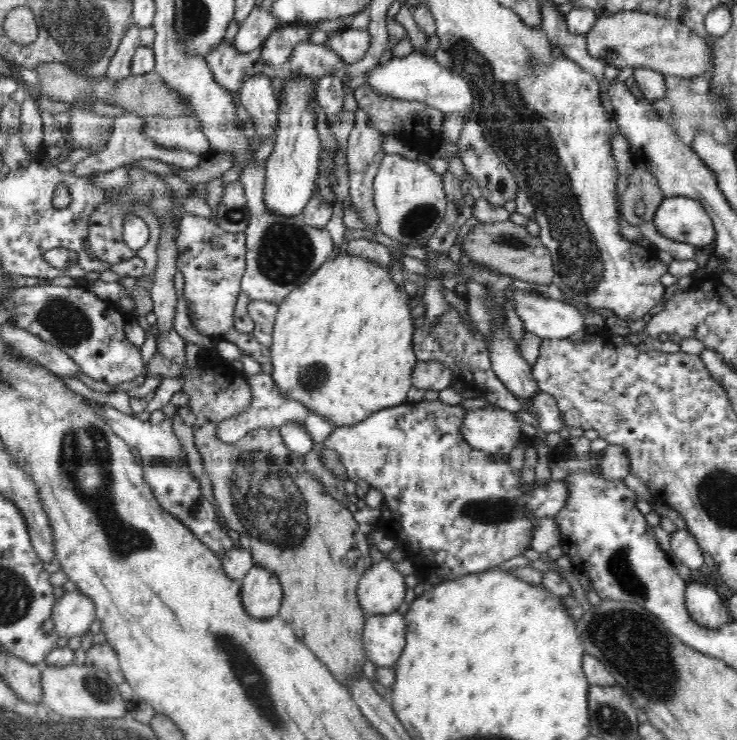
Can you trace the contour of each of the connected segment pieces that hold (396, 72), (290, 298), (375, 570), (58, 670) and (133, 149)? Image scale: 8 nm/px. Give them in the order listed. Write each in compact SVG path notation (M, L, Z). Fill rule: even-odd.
M413 51L404 58L392 57L385 64L378 64L367 74L366 85L374 89L374 93L404 99L405 101L419 101L427 106L440 110L443 114L458 113L472 109L474 96L470 89L470 82L448 71L434 58L427 58L420 52Z
M343 248L337 252L334 258L324 262L308 280L297 289L294 289L286 298L279 304L279 309L275 318L273 328L273 342L270 347L270 362L273 370L271 377L274 383L278 384L278 389L282 395L294 401L298 401L308 407L310 411L328 418L328 421L334 423L334 429L348 425L352 426L365 418L368 418L373 412L393 407L402 404L406 401L406 394L412 388L411 378L414 366L419 361L414 354L414 330L418 322L412 319L410 313L410 302L415 301L415 297L410 297L404 289L398 289L398 284L392 279L391 271L385 270L373 261L366 258L358 258L358 256L349 256Z
M386 556L364 571L357 596L365 616L388 614L398 610L406 591L405 577L396 569L396 563Z
M86 664L44 666L42 670L42 702L66 718L122 718L129 717L134 704L124 701L118 685L101 668Z
M124 114L113 118L114 124L111 130L110 140L107 142L105 149L97 152L95 155L88 155L81 161L78 161L72 173L79 177L89 177L96 172L106 172L113 170L117 166L123 166L124 164L133 163L134 161L140 160L141 158L148 158L165 162L168 164L176 165L184 169L193 169L200 164L204 156L190 152L186 149L170 149L158 146L153 140L143 135L143 126L145 125L143 120L136 114Z

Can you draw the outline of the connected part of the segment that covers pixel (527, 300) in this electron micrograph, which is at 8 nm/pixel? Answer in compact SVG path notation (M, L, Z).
M520 289L514 292L518 316L521 318L526 331L537 334L541 339L563 339L568 337L582 336L588 327L584 323L583 315L575 306L554 300L536 293L528 293Z

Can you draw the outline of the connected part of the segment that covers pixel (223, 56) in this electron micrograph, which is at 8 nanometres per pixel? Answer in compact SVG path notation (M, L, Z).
M222 42L205 58L214 75L214 80L228 92L236 92L251 76L264 72L260 49L243 54L228 42Z

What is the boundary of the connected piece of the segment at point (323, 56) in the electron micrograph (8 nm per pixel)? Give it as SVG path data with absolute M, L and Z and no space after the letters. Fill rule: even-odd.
M304 40L294 48L288 67L295 76L317 79L332 73L340 74L346 64L326 46Z

